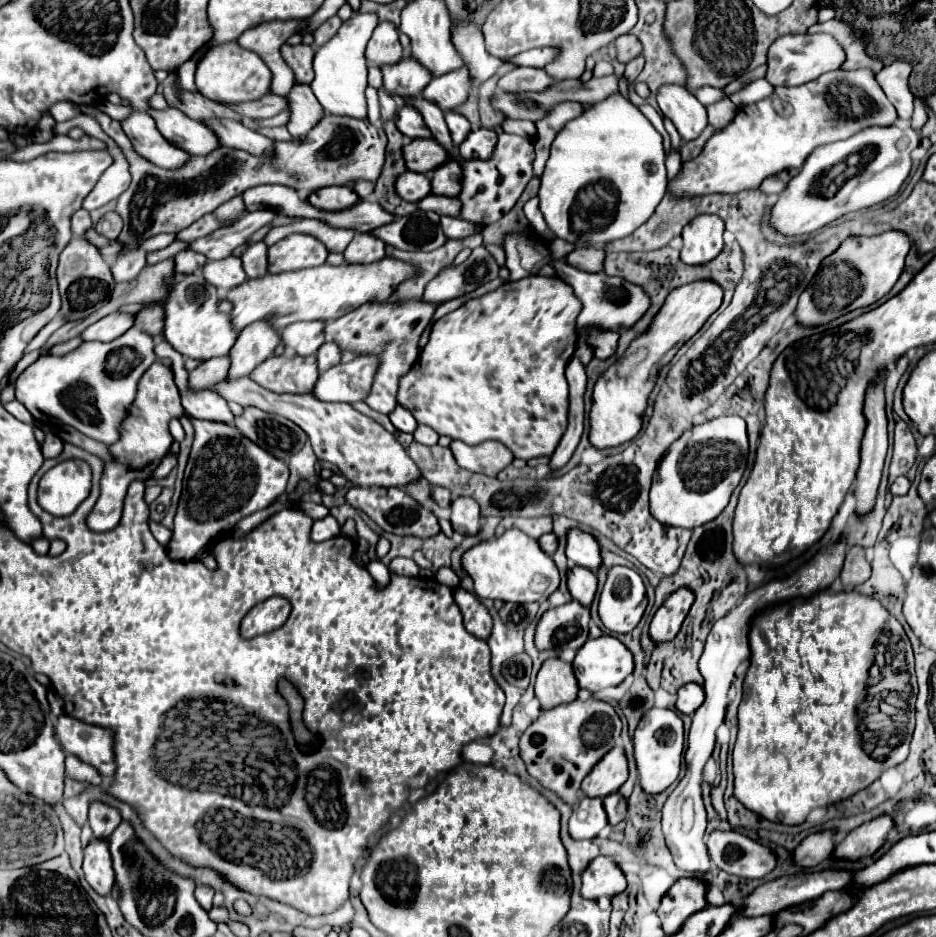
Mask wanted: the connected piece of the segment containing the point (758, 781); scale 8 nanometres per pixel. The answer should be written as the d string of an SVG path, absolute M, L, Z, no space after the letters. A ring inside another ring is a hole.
M821 590L811 598L797 598L773 608L767 608L765 612L761 612L759 616L755 616L755 622L751 624L751 632L749 632L749 644L751 644L751 666L747 670L747 678L743 684L743 702L739 706L739 734L737 734L737 742L735 742L735 750L733 750L733 776L735 776L735 790L733 796L751 812L755 812L757 816L771 820L771 822L781 822L787 826L797 826L803 824L807 820L807 814L813 808L827 808L831 804L837 804L841 800L851 798L855 792L867 788L869 784L873 784L887 768L901 764L907 756L909 756L909 746L899 746L891 752L891 756L883 762L871 758L861 744L861 732L859 732L859 720L857 720L857 706L863 702L865 698L865 688L867 688L867 676L869 676L869 668L875 664L875 636L879 636L879 632L887 632L887 628L891 628L891 632L899 632L901 624L875 600L857 592L827 592Z

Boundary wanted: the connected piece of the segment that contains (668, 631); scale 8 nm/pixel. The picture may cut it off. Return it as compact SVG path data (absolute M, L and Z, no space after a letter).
M679 588L665 600L649 624L649 636L655 644L669 642L677 636L693 600L695 596L687 588Z

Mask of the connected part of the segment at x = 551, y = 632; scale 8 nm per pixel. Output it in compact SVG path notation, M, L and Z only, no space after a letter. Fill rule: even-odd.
M577 600L557 608L549 608L537 622L535 646L537 650L579 650L589 638L589 608Z

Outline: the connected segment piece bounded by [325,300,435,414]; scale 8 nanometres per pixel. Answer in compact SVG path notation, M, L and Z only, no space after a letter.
M411 300L407 304L363 304L361 308L327 322L325 338L337 342L341 350L355 350L357 354L375 352L381 358L379 372L375 376L375 384L371 388L371 394L367 396L367 404L383 414L391 414L397 406L397 392L399 392L399 380L405 376L411 366L417 360L417 342L425 328L429 326L429 320L433 316L435 308L431 304L425 304L421 300Z

